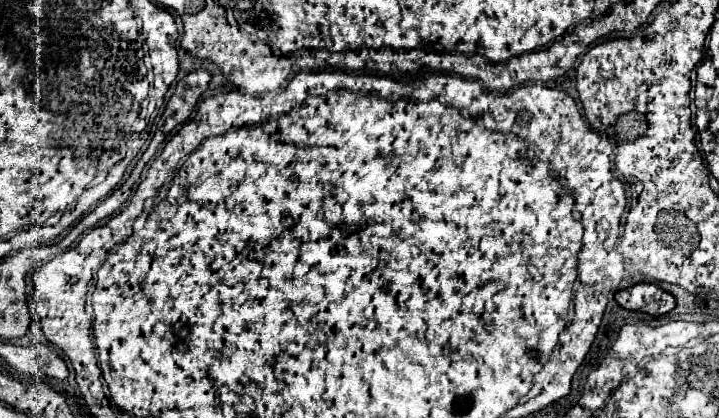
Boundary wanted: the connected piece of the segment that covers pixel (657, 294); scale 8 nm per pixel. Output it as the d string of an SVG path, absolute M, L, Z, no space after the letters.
M639 283L615 293L615 301L625 309L649 313L653 317L665 315L675 307L675 297L651 283Z

